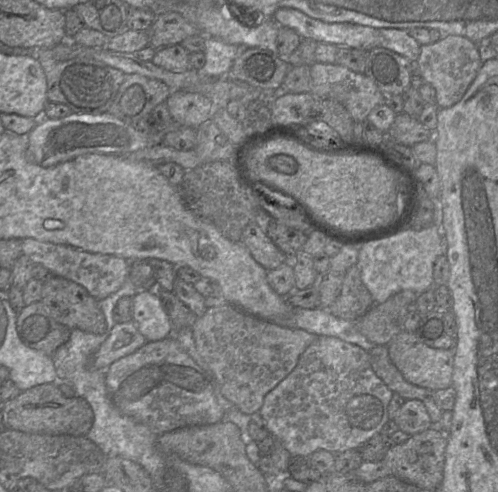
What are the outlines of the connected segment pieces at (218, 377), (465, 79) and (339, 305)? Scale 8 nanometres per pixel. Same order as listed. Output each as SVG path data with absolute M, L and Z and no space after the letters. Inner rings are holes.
M230 304L207 308L192 325L196 349L208 364L222 395L247 415L258 413L264 397L296 367L301 354L318 336L279 326Z
M443 35L438 41L421 46L416 61L424 82L430 84L436 92L438 108L447 108L456 104L465 94L482 66L477 43L459 35Z
M353 265L345 271L340 294L328 310L337 318L357 321L374 304L360 278L359 269Z

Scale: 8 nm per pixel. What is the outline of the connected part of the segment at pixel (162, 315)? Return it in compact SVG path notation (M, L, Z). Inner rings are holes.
M156 289L138 290L132 297L132 310L132 321L147 342L162 340L173 334L173 326Z

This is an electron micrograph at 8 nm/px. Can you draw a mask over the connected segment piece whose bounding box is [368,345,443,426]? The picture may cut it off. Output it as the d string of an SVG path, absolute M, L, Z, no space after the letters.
M376 345L369 352L373 371L393 392L405 401L418 399L425 405L433 426L439 423L442 412L434 400L434 391L413 385L405 380L401 372L392 363L387 345Z

